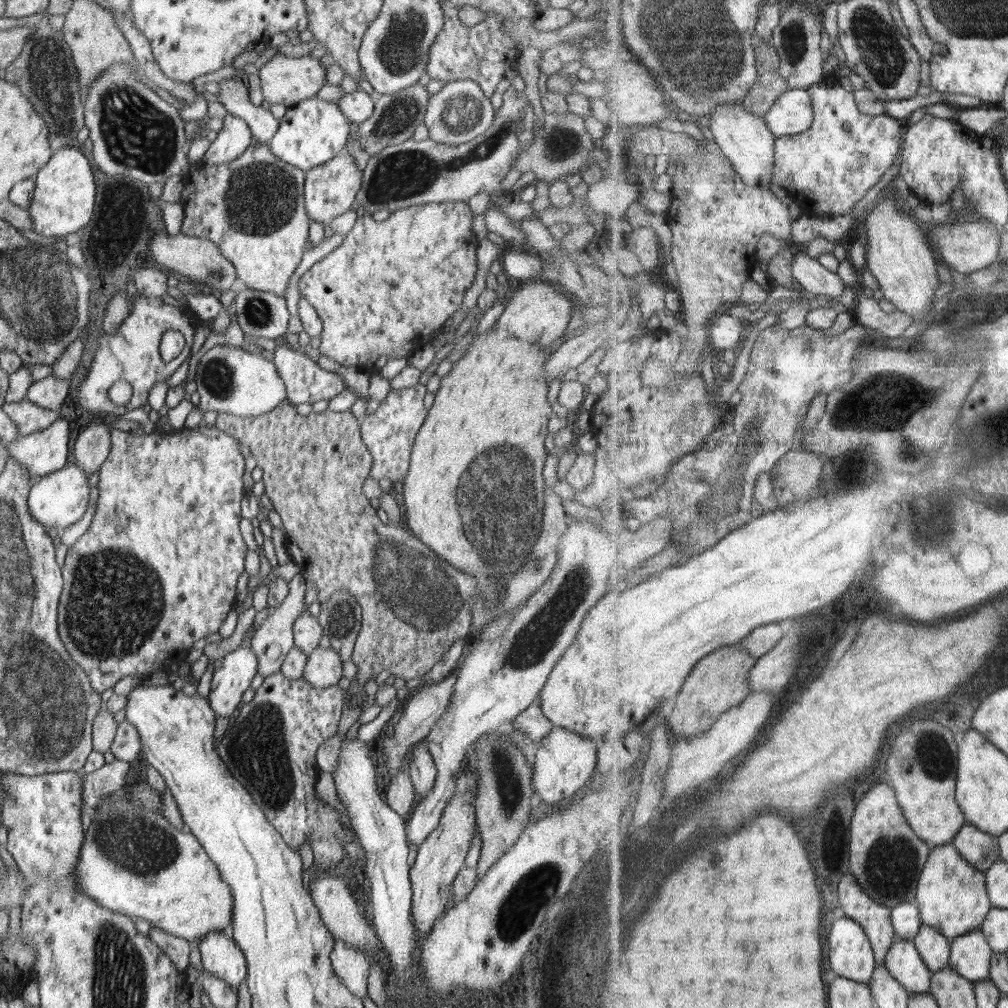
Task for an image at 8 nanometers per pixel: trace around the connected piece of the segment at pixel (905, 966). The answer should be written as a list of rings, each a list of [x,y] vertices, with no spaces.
[[[899,937],[887,956],[886,965],[892,971],[892,974],[895,974],[895,977],[901,980],[914,994],[932,993],[935,972],[924,960],[922,951],[916,946],[913,939]]]

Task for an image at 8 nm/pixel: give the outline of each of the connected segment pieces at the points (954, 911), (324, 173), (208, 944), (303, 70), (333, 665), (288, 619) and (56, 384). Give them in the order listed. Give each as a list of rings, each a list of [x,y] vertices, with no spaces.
[[[953,843],[935,846],[921,878],[918,900],[925,924],[936,926],[954,940],[981,930],[988,915],[996,907],[987,887],[986,871],[980,870],[964,857]]]
[[[346,150],[332,157],[328,162],[308,170],[305,173],[304,198],[309,220],[321,222],[324,226],[330,225],[334,218],[350,210],[362,183],[363,173],[356,167],[352,156]]]
[[[212,931],[198,940],[202,964],[238,994],[247,976],[247,964],[236,941],[226,931]]]
[[[276,54],[261,67],[259,72],[260,88],[265,105],[284,104],[290,107],[301,100],[312,98],[327,82],[326,69],[320,62],[320,58],[315,59],[310,54],[300,58]]]
[[[324,642],[307,657],[302,677],[314,688],[331,688],[343,675],[340,655]]]
[[[298,573],[288,583],[290,592],[282,604],[270,610],[270,616],[256,629],[250,643],[253,653],[258,659],[258,674],[264,677],[270,676],[281,670],[282,663],[286,655],[293,647],[293,624],[296,618],[307,610],[308,606],[304,604],[304,595],[306,583],[303,573]]]
[[[48,376],[30,385],[25,398],[38,406],[54,410],[60,409],[69,392],[70,379],[60,380],[60,378]]]

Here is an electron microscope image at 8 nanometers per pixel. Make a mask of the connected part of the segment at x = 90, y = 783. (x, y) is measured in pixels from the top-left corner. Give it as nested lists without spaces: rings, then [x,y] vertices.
[[[114,760],[114,763],[106,763],[100,770],[88,775],[83,774],[83,802],[94,808],[101,798],[108,797],[112,793],[120,793],[126,786],[127,769],[128,764]]]

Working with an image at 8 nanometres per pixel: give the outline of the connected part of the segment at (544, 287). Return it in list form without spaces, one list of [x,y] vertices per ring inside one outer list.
[[[533,278],[526,280],[524,285],[511,294],[510,301],[505,304],[505,307],[494,325],[518,339],[527,339],[548,348],[554,340],[563,336],[576,305],[572,299],[562,295],[553,284]]]

